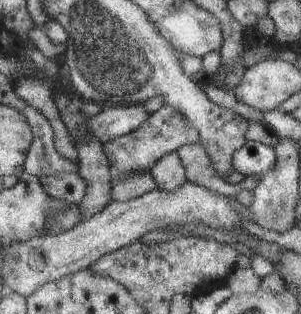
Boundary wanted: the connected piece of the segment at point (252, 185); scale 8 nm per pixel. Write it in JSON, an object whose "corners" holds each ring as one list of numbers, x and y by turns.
{"corners":[[189,144,179,151,184,161,188,178,197,185,208,187,214,192,225,194,235,199,241,190,253,190,259,187,262,179,255,179,253,176,246,177,239,184,229,183,214,166,214,161,209,150,201,144]]}

